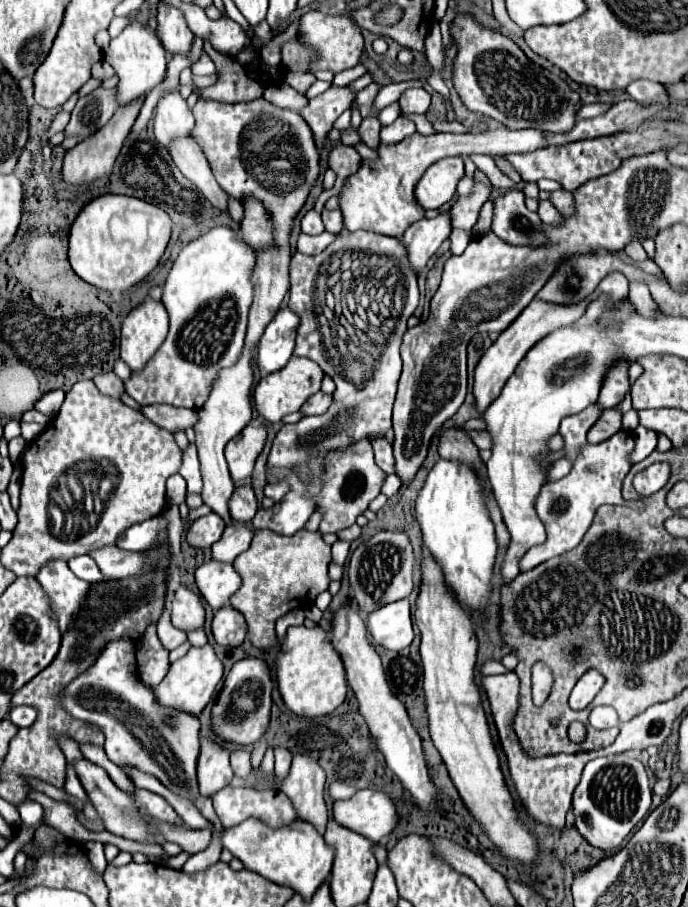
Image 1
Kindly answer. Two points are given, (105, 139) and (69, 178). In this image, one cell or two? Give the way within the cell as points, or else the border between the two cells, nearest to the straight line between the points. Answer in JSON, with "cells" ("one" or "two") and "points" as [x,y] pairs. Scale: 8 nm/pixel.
{"cells":"one","points":[[87,158]]}

